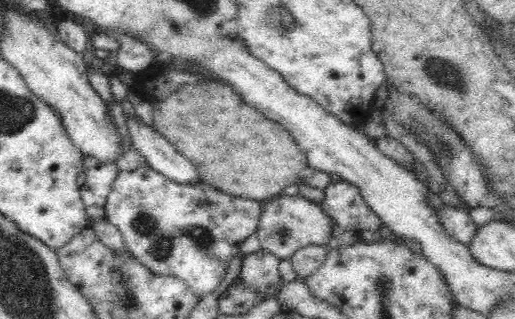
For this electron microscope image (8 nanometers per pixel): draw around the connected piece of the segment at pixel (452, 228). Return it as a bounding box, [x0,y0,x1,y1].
[435,203,478,246]

